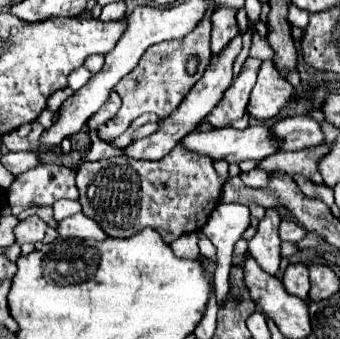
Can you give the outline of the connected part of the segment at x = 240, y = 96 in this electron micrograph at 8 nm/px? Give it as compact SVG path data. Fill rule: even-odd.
M249 57L243 65L241 75L235 79L235 83L225 91L221 103L209 113L209 117L205 117L213 127L225 127L231 121L237 121L245 115L245 107L249 101L249 93L255 85L257 79L257 71L261 67L261 59L253 59Z

